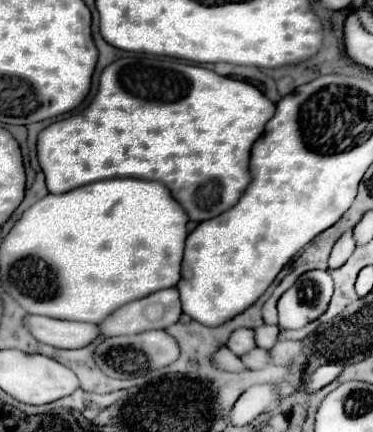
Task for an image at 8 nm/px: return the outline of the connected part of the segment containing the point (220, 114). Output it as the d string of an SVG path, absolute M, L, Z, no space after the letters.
M150 55L126 57L110 63L100 77L100 87L92 103L78 115L56 121L40 131L36 151L46 175L50 193L112 179L138 177L164 183L192 221L212 219L234 207L248 185L248 159L252 143L262 135L264 123L274 115L276 105L254 85L222 77L198 65L186 65Z

